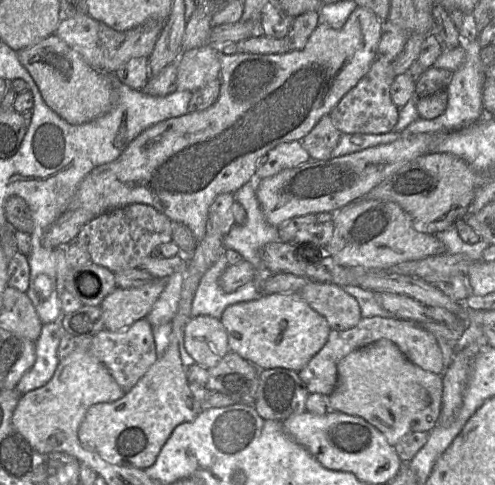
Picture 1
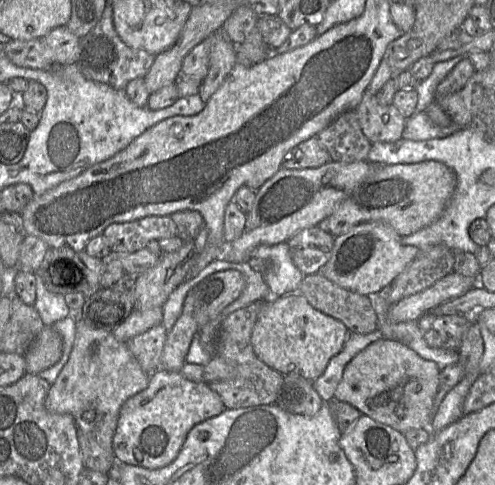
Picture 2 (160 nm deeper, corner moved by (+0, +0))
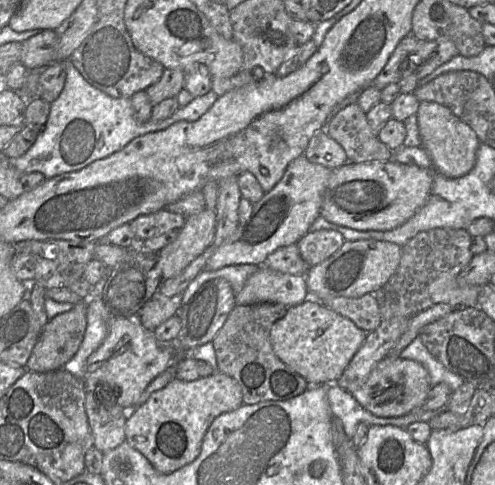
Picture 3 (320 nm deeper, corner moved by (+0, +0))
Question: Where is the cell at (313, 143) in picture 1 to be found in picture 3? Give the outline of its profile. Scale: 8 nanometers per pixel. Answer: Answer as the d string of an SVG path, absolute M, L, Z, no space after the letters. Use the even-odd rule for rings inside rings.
M357 102L338 108L324 129L345 150L348 162L392 160L393 151L374 134Z

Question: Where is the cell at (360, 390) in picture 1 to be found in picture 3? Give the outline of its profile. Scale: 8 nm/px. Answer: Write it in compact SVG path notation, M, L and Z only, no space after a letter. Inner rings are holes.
M387 355L371 371L363 386L352 396L377 417L399 417L420 407L431 389L427 369L415 360Z

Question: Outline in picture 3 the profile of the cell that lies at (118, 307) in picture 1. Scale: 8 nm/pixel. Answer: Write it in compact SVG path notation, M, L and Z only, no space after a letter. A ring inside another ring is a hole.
M204 209L188 217L178 237L159 251L162 281L173 278L198 258L213 242L216 210Z

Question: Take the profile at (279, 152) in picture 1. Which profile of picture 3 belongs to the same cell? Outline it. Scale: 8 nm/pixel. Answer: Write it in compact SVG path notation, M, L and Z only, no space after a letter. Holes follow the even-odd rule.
M325 129L314 133L303 154L310 162L330 169L338 168L348 161L345 150Z

